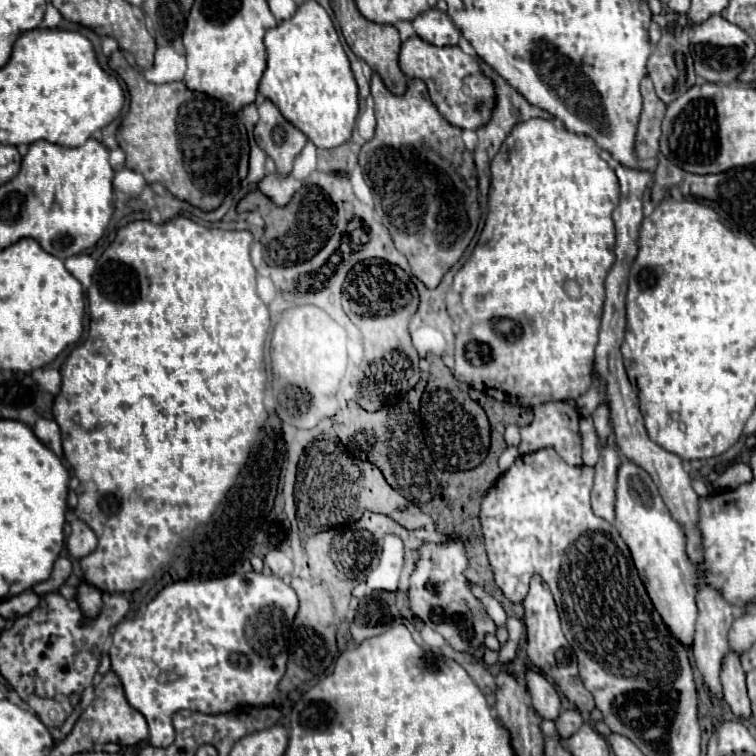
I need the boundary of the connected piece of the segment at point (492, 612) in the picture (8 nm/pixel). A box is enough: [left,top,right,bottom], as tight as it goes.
[466,581,506,627]

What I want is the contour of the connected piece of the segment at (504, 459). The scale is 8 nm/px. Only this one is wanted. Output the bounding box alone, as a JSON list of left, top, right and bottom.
[498,447,520,473]

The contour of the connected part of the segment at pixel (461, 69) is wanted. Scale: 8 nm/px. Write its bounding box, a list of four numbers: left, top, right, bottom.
[400,35,496,129]

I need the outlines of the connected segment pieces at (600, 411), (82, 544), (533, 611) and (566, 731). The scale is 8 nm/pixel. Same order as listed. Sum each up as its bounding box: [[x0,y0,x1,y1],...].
[[594,403,612,443],[68,521,98,559],[523,575,594,711],[556,709,582,739]]

